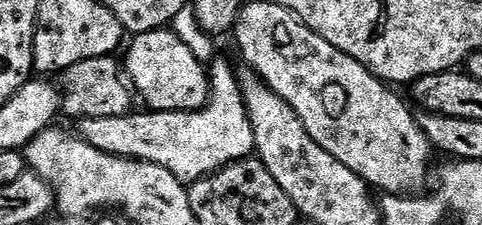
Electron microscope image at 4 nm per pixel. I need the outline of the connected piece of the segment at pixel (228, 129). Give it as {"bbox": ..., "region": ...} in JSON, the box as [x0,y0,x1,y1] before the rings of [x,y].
{"bbox":[80,57,254,185],"region":[[[221,57],[214,58],[209,72],[209,99],[198,111],[149,111],[145,115],[130,113],[123,117],[99,117],[80,120],[80,138],[103,153],[119,155],[122,159],[143,159],[170,171],[180,183],[192,185],[206,175],[212,175],[231,163],[239,163],[254,154],[253,130],[241,90],[237,84],[234,64]]]}

